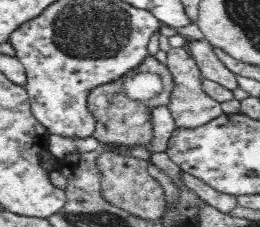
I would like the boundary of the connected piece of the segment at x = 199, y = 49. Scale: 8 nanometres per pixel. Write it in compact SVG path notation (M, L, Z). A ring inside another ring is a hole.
M188 38L185 48L196 61L203 79L213 81L231 91L238 87L238 77L225 67L225 64L213 52L213 46L205 38Z

